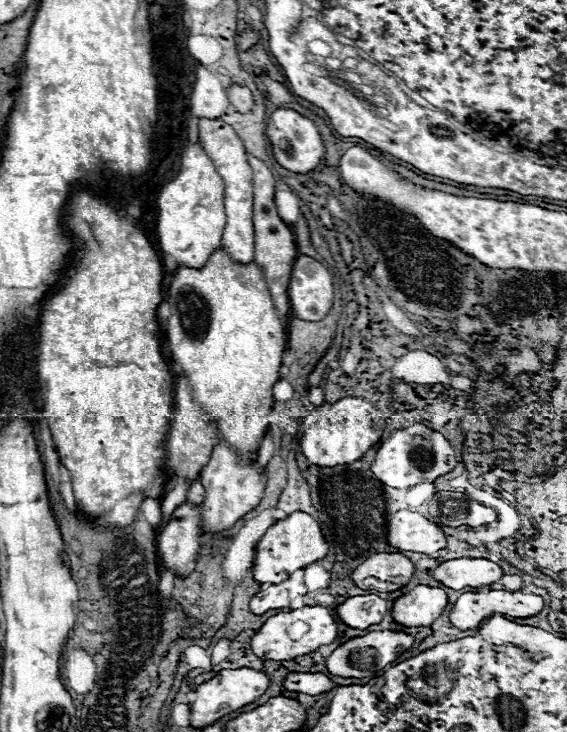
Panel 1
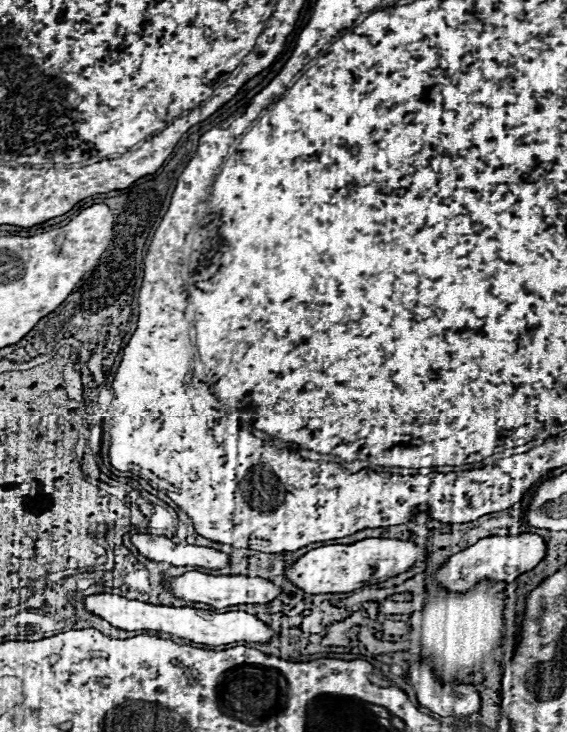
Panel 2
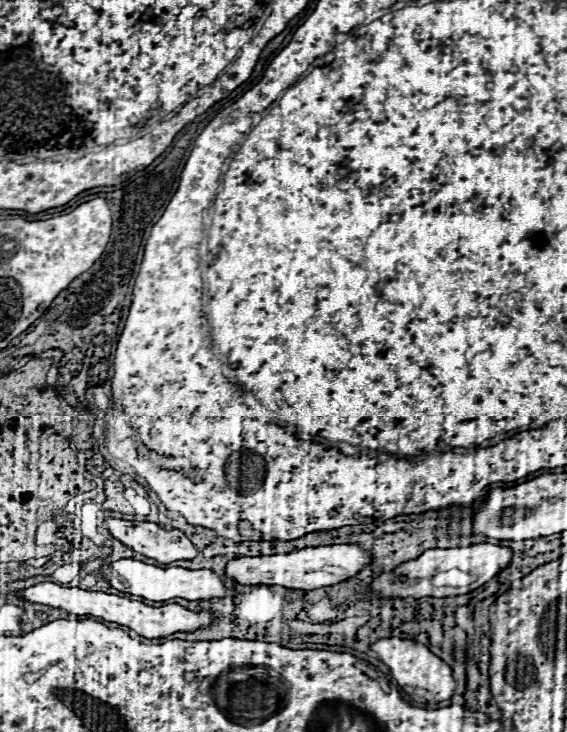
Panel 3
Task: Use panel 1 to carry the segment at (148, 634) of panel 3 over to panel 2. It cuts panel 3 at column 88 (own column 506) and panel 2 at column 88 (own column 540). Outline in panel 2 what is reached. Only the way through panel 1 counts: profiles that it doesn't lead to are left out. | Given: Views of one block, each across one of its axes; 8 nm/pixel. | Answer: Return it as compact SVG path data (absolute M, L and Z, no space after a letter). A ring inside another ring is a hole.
M94 594L84 598L84 604L86 604L86 610L104 618L116 628L156 630L156 632L166 632L166 634L186 638L198 644L208 644L208 646L220 646L230 642L268 644L278 636L276 630L272 630L268 624L264 624L262 620L258 620L254 614L248 614L248 612L208 612L208 610L196 610L196 608L174 608L174 606L162 606L162 604L148 604L140 600L128 600L116 594Z

